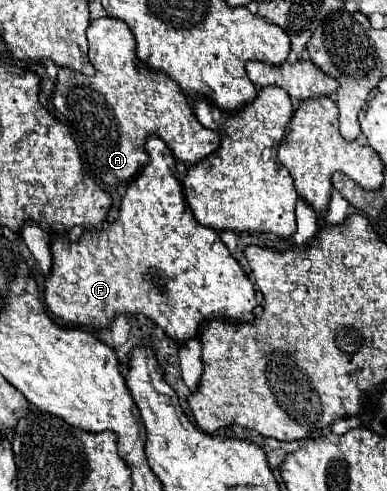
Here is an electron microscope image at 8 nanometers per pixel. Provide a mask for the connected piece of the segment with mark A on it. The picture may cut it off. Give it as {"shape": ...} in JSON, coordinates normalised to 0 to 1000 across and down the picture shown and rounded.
{"shape":[[[287,33],[240,41],[225,57],[225,81],[230,81],[230,126],[245,134],[245,151],[214,155],[209,147],[183,138],[152,138],[147,171],[137,187],[137,212],[173,244],[183,273],[199,289],[199,301],[209,310],[214,338],[235,363],[245,363],[271,379],[328,375],[385,330],[370,293],[390,273],[406,273],[416,285],[426,285],[442,310],[488,338],[561,305],[571,289],[571,273],[530,257],[514,257],[483,196],[473,191],[473,183],[457,175],[452,163],[442,167],[442,159],[426,147],[390,143],[370,126],[359,126],[349,110],[349,73],[318,41],[307,45],[302,37]]]}

